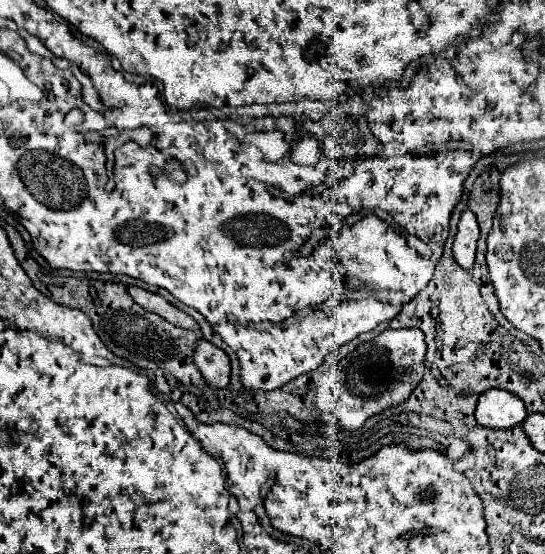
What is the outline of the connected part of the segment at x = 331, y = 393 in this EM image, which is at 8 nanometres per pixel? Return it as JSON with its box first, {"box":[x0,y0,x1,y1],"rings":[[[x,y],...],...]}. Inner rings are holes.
{"box":[314,329,426,431],"rings":[[[386,329],[322,373],[314,407],[320,413],[334,415],[348,431],[360,429],[368,417],[396,407],[410,397],[422,381],[424,353],[426,343],[420,329]]]}

